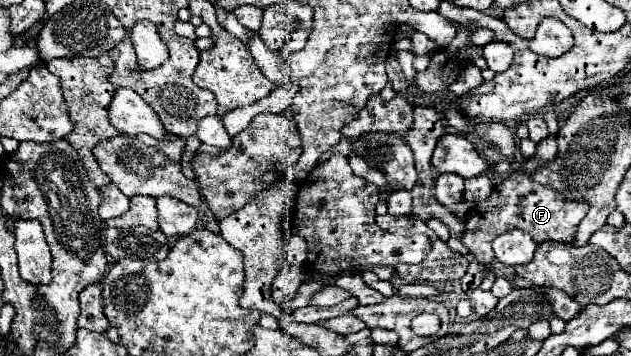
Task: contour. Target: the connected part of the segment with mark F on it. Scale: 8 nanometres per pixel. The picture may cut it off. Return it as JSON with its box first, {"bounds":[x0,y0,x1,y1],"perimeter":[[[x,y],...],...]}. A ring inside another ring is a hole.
{"bounds":[461,169,589,291],"perimeter":[[[521,169],[511,171],[507,175],[507,179],[489,195],[489,199],[485,199],[483,203],[477,203],[469,211],[469,219],[465,221],[467,229],[465,229],[463,237],[461,237],[461,241],[477,257],[477,261],[487,267],[487,275],[485,275],[485,281],[481,283],[481,289],[485,289],[485,291],[491,289],[491,285],[495,281],[495,275],[489,269],[489,265],[493,261],[491,243],[493,243],[493,239],[497,235],[507,233],[511,229],[523,229],[537,243],[543,243],[543,241],[571,243],[571,239],[575,239],[575,231],[577,231],[581,219],[587,215],[587,211],[589,211],[587,201],[565,199],[555,189],[543,187],[541,183],[531,181],[527,175],[521,173]],[[505,189],[507,189],[507,197],[505,197]]]}

